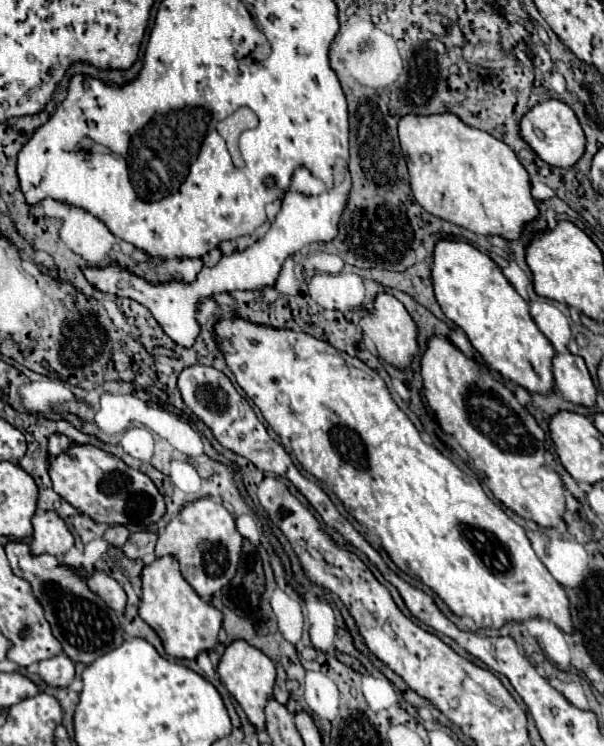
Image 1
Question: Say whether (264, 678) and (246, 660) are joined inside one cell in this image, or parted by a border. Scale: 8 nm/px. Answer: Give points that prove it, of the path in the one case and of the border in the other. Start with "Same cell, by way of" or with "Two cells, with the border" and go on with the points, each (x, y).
Same cell, by way of (249, 676)

